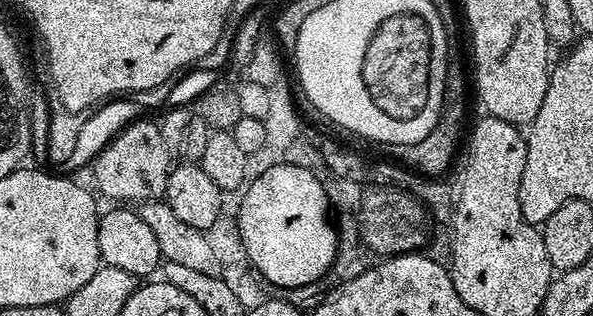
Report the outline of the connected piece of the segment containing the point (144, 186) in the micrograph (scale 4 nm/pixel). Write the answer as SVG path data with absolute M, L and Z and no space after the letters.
M138 118L126 125L91 163L96 191L106 196L109 202L133 202L129 200L160 201L165 195L171 158L167 146L163 146L160 123Z

